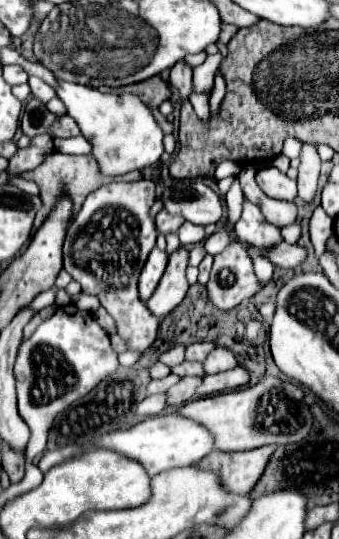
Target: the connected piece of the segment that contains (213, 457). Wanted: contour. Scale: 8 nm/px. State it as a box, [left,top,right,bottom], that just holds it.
[197,444,277,494]

